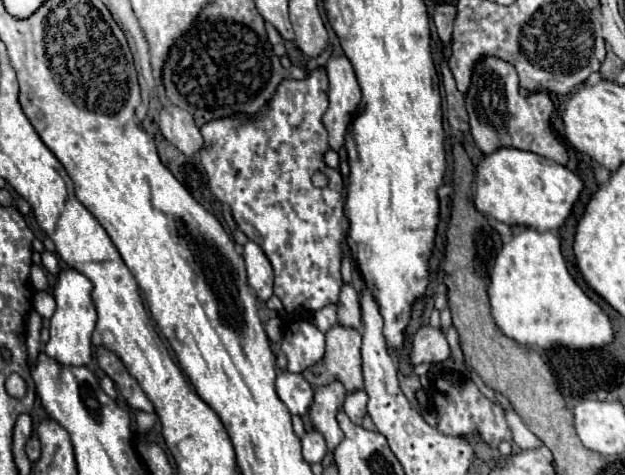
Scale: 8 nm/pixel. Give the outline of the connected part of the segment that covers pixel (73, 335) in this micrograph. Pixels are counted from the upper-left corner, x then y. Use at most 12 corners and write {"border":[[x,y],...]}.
{"border":[[61,269],[43,353],[61,365],[91,361],[91,281]]}

